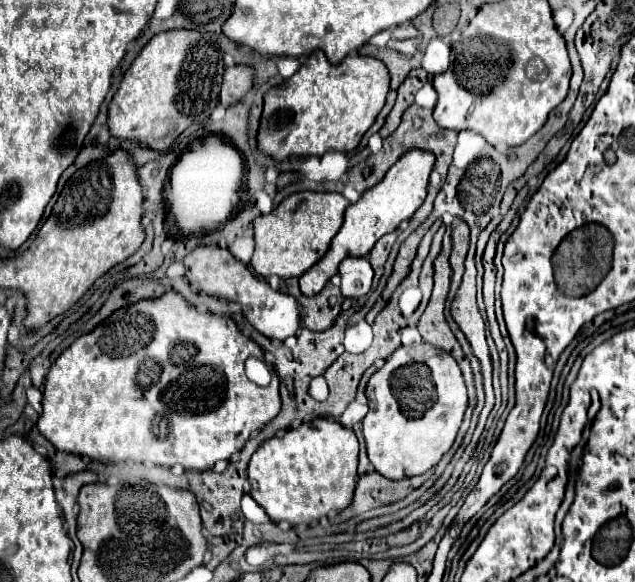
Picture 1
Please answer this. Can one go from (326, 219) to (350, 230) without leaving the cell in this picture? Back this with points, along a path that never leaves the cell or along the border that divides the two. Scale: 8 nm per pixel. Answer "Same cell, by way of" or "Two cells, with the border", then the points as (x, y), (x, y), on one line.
Two cells, with the border (299, 278), (305, 271), (313, 267), (317, 261), (320, 261), (321, 257), (329, 250), (333, 237), (341, 229), (345, 211), (350, 204)

